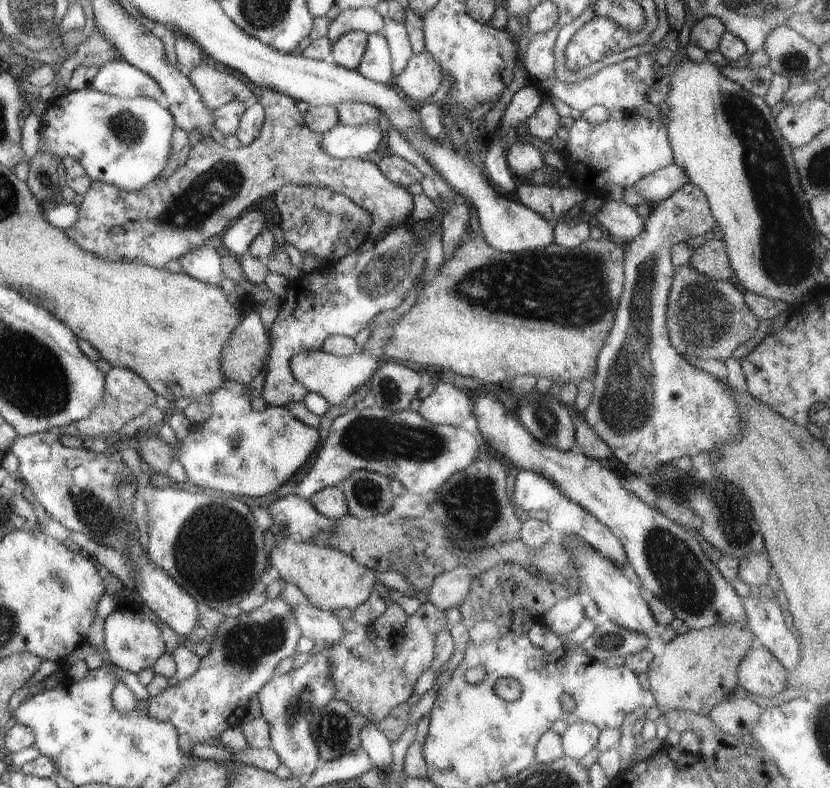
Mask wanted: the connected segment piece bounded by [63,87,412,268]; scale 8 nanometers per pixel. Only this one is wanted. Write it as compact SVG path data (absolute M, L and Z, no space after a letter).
M260 89L261 96L257 100L262 104L264 121L257 138L251 144L226 149L209 136L202 138L190 148L185 164L176 167L171 176L165 180L157 177L137 192L122 191L113 185L92 180L86 192L82 194L83 202L76 207L76 221L63 231L69 236L69 240L73 240L79 248L103 258L133 260L137 264L161 268L169 260L178 259L184 252L206 243L211 236L220 235L240 214L287 183L323 187L346 196L357 206L364 208L372 216L372 223L367 231L367 239L371 242L381 237L384 230L387 231L387 226L402 229L411 224L412 202L405 188L389 182L371 161L360 158L334 159L326 155L320 149L318 140L321 137L305 126L302 112L297 110L295 101L272 89Z

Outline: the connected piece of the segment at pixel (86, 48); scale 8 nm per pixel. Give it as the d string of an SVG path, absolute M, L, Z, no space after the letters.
M94 28L89 37L81 42L73 54L70 54L61 63L61 72L57 74L57 82L61 82L61 74L69 76L69 72L79 65L104 65L108 60L119 59L117 51L110 45L102 34Z

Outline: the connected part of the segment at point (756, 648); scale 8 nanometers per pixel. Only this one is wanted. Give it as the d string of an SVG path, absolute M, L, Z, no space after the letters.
M757 641L737 665L736 677L743 690L757 696L771 698L786 688L787 670Z

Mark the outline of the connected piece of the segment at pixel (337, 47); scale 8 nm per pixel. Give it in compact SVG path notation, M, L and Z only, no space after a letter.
M361 31L346 32L332 42L327 62L355 71L366 49L367 35Z

